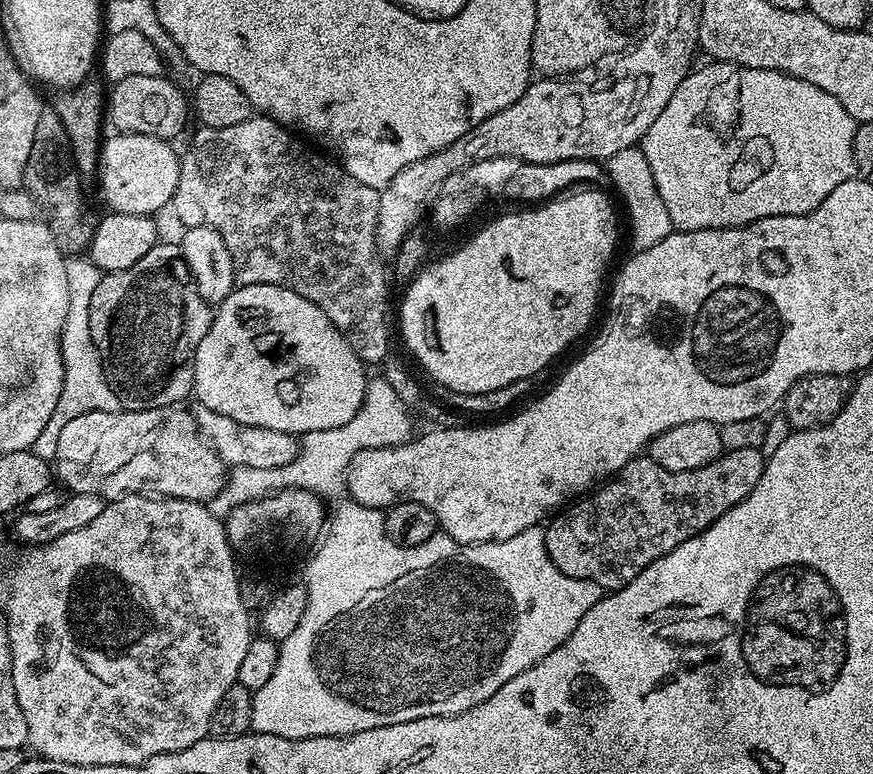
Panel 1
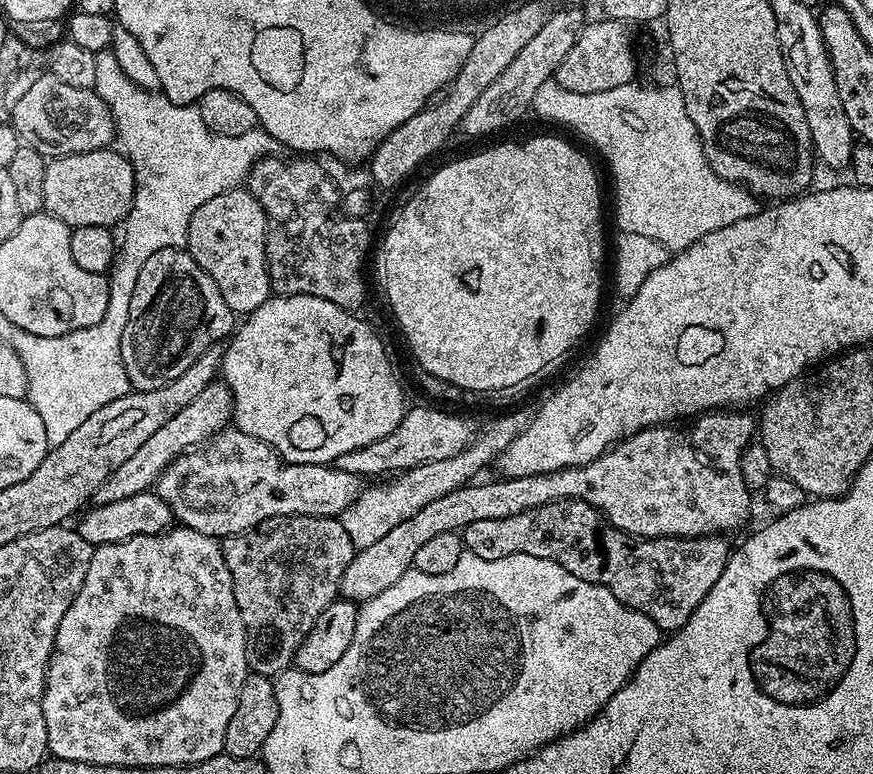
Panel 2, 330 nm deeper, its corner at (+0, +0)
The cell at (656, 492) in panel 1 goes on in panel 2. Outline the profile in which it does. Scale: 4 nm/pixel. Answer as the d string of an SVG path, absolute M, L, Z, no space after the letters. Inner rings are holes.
M555 500L546 506L534 506L534 510L522 510L522 514L510 514L510 518L485 518L479 520L479 522L470 522L470 526L466 526L462 530L462 539L465 549L478 554L478 558L493 560L494 558L510 558L510 554L530 554L534 558L546 558L550 562L560 564L566 570L570 570L570 574L574 574L586 582L606 586L610 590L610 594L614 594L614 598L618 598L618 602L622 602L626 606L649 616L660 627L661 633L664 634L671 634L682 626L686 626L690 614L700 605L702 598L706 598L706 594L710 594L710 586L714 586L714 582L718 582L718 578L722 574L730 555L730 547L728 548L727 542L724 541L727 539L720 534L715 536L659 536L653 540L632 539L613 524L609 524L607 519L600 515L597 508L590 506L584 500Z

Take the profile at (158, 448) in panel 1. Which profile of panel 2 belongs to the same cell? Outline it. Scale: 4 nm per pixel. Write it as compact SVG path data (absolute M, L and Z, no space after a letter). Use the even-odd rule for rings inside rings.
M235 426L223 428L211 440L195 450L182 453L161 474L154 491L170 506L173 517L183 527L223 538L258 526L258 522L275 516L335 516L346 511L366 487L365 481L354 474L346 474L326 464L290 464L281 460L266 442L246 434Z

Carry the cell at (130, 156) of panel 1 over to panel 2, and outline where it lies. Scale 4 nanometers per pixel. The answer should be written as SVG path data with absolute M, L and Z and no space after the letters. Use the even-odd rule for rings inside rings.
M111 147L86 154L58 156L48 160L44 190L44 211L61 219L71 229L78 226L119 225L132 208L136 175L127 155Z

